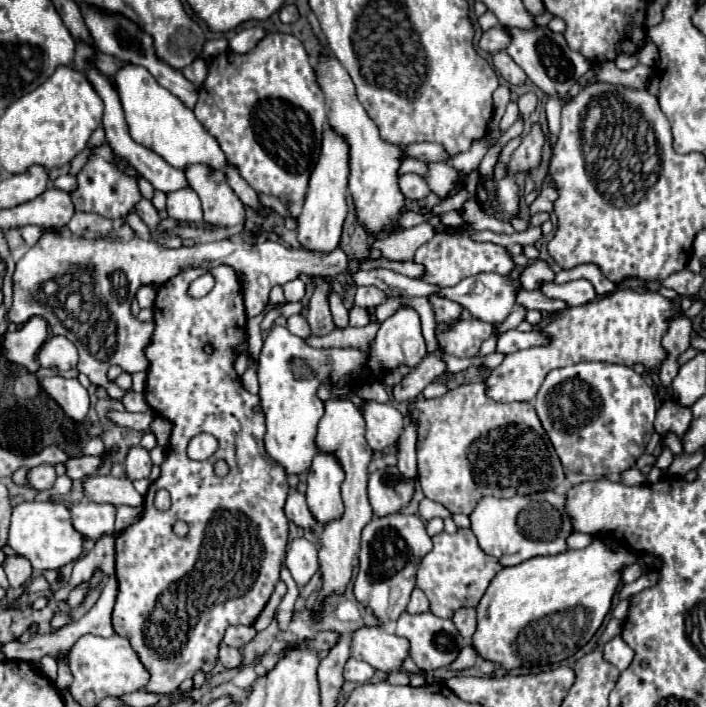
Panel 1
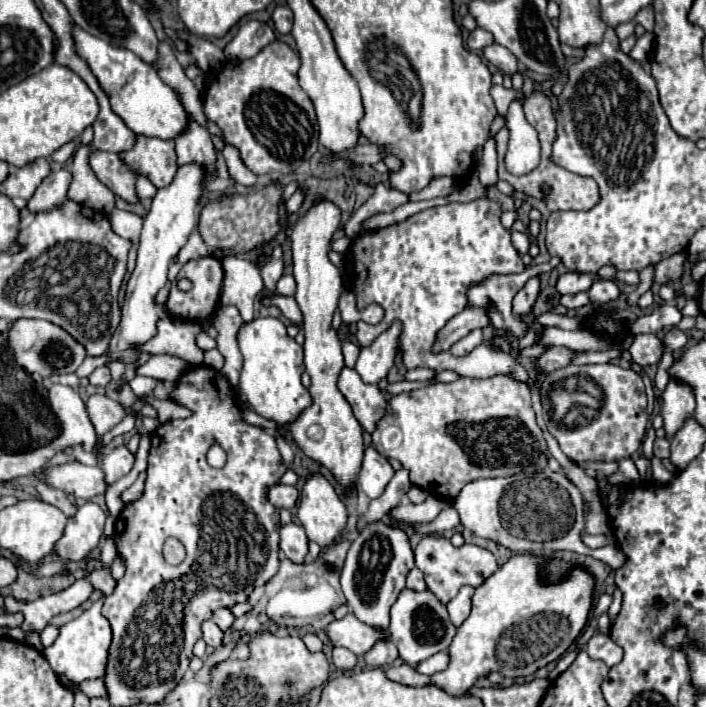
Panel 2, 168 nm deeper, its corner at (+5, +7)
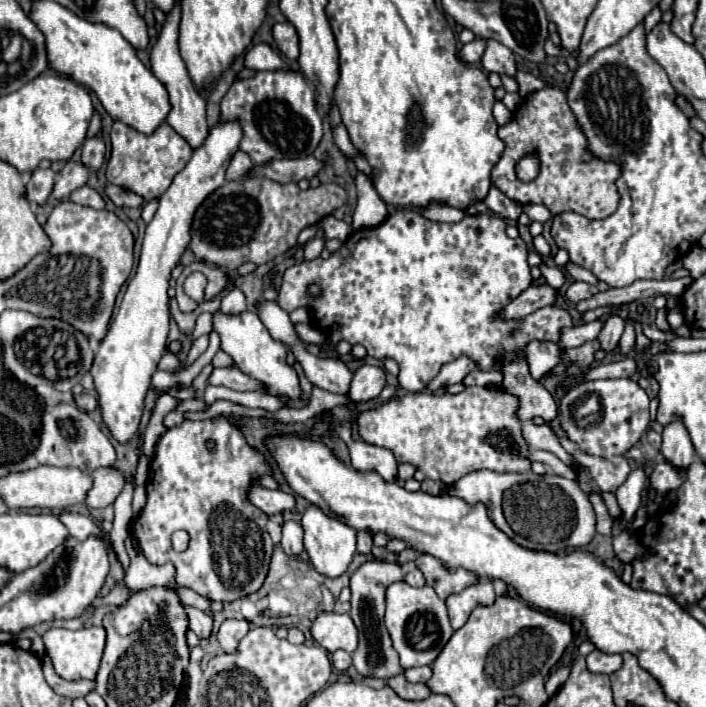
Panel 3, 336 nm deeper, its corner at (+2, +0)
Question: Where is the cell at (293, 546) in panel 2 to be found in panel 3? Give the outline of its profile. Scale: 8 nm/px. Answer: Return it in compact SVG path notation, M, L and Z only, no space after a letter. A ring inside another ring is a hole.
M285 521L283 523L281 547L291 557L297 557L303 551L303 529L301 529L301 523L297 523L297 521Z

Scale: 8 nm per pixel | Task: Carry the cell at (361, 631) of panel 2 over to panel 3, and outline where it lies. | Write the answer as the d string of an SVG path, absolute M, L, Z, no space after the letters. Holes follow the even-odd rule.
M321 611L317 613L309 631L313 641L323 649L327 649L329 653L337 649L353 653L357 649L357 629L347 613Z

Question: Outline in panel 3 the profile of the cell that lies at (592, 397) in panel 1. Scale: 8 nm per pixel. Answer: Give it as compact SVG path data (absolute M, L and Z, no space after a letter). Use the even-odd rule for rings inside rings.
M631 379L585 381L567 389L559 405L559 419L567 437L573 439L587 455L625 455L649 425L649 397Z

